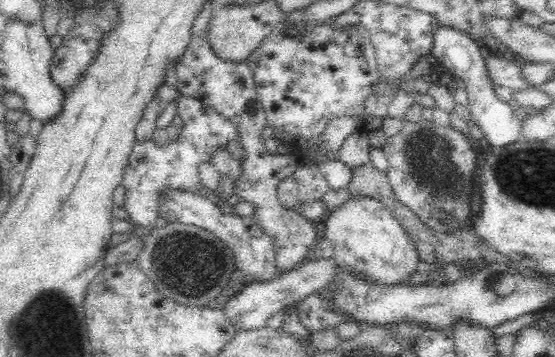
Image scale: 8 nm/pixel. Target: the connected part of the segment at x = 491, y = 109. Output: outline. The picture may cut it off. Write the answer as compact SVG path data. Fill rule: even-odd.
M437 24L432 30L433 46L430 55L434 55L438 64L444 65L452 71L456 78L460 78L467 91L468 107L471 118L478 124L486 137L490 146L508 146L508 144L518 141L521 137L522 120L517 117L507 102L500 100L493 90L494 84L490 82L489 74L482 52L480 52L481 42L468 36L465 32L455 28Z

